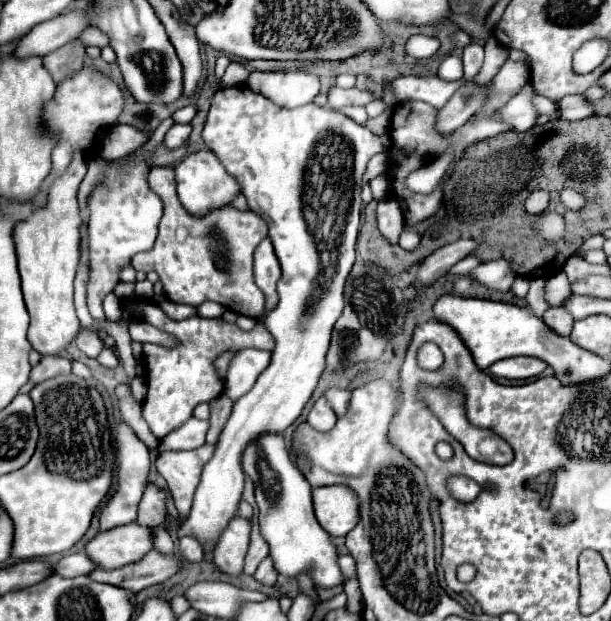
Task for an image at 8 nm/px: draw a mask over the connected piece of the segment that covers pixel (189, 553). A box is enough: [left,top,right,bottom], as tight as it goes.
[178,535,204,563]

